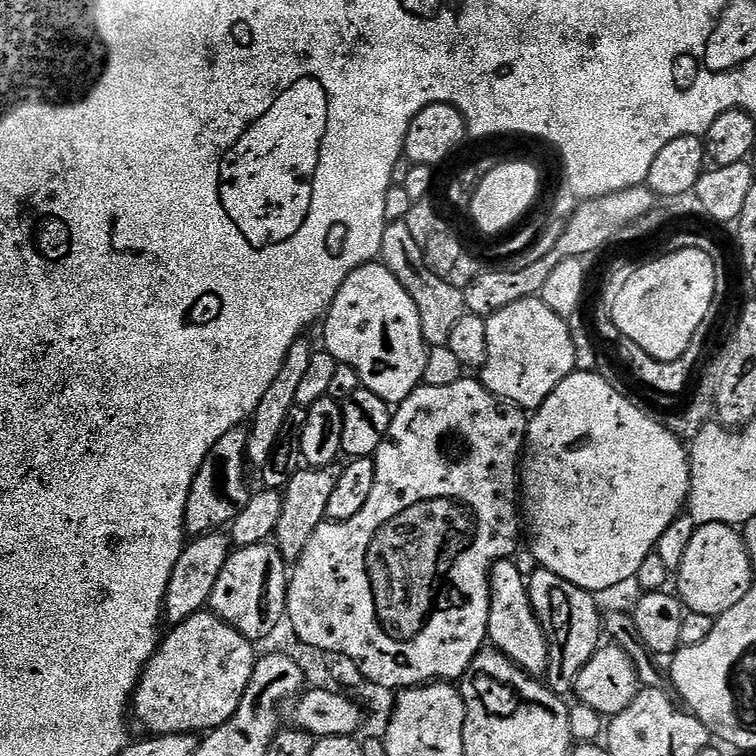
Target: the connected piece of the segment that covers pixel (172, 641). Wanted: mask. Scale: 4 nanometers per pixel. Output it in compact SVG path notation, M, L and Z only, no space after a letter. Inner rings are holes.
M205 610L194 614L190 618L186 618L181 624L175 625L171 629L172 633L165 635L161 639L160 645L156 647L156 652L148 659L148 663L144 665L140 680L136 684L136 691L132 693L132 699L130 701L130 712L136 720L145 728L145 733L154 736L165 736L166 734L186 734L187 732L193 734L207 734L212 731L213 728L222 726L226 721L230 719L232 715L238 710L238 706L242 702L242 698L246 694L246 686L250 682L250 678L254 674L254 666L257 662L257 654L253 644L253 641L247 640L244 635L238 630L234 630L234 626L230 626L222 618L218 618L215 612L211 610Z

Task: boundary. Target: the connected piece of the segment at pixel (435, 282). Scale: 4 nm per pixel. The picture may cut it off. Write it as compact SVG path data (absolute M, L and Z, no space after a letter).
M404 220L385 224L379 259L390 270L390 274L394 274L394 278L402 282L406 294L414 298L425 345L428 348L445 347L458 318L466 315L464 289L450 286L450 282L442 282L442 278L438 278L438 274L434 274L434 270L426 266L426 258L418 246L418 241L414 234L410 234L410 226Z

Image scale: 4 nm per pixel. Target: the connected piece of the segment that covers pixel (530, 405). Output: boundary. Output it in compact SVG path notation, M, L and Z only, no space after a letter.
M539 296L522 298L522 302L513 302L498 310L486 319L486 362L479 369L478 379L484 387L489 388L499 400L507 400L525 410L535 410L546 402L549 394L558 385L577 371L574 358L574 342L570 338L568 321L565 317L554 314L550 306Z

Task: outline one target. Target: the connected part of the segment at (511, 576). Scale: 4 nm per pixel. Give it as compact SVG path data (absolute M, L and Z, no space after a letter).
M515 559L499 560L488 574L490 582L490 618L488 640L491 647L511 658L529 674L544 674L548 670L548 639L534 614L527 579L518 574Z

